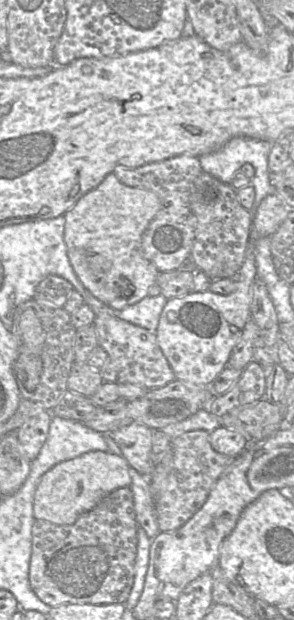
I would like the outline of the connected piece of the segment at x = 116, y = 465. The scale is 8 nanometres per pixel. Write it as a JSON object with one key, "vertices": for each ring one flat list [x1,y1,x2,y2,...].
{"vertices":[[91,451,74,459,58,463,41,478,34,496,33,514,35,519,46,520,57,525,71,525,77,518,93,509,106,495,121,487,130,487,129,464,124,457,109,451]]}

